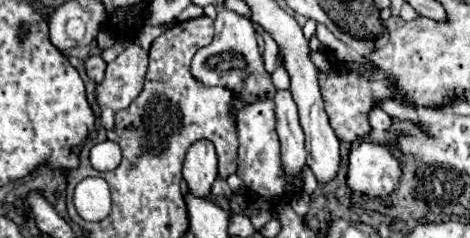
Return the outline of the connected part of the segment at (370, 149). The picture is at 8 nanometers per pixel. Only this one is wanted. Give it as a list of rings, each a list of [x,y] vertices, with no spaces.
[[[352,143],[348,153],[348,185],[352,191],[368,197],[384,197],[396,191],[400,173],[400,163],[390,145]]]

